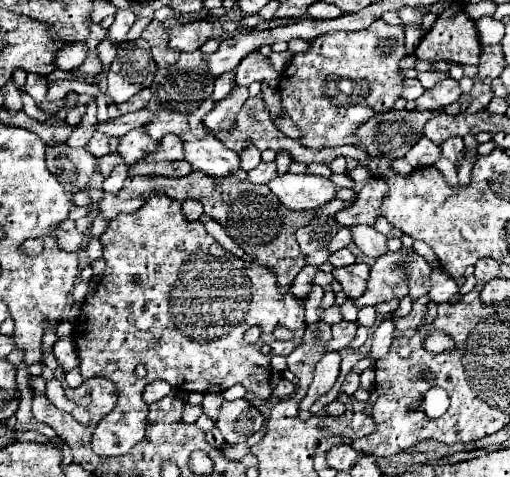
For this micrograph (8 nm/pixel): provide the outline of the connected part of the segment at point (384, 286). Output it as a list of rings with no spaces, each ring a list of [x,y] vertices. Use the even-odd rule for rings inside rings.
[[[388,251],[386,255],[378,257],[376,263],[372,265],[370,279],[368,279],[368,289],[366,293],[354,301],[356,309],[368,307],[368,305],[378,305],[390,299],[404,299],[408,295],[406,287],[406,255],[392,253]]]

